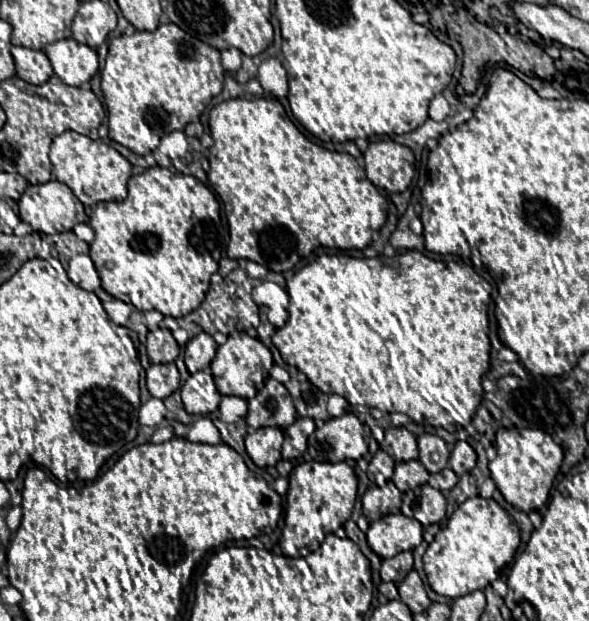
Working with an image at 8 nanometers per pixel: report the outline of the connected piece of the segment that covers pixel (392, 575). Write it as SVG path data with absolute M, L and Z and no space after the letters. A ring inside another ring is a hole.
M403 551L391 559L383 559L379 573L384 582L401 583L411 569L413 569L413 555L409 551Z

